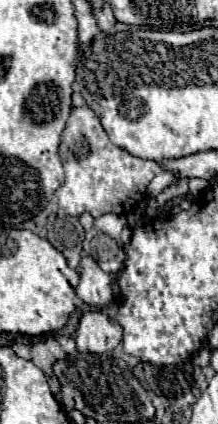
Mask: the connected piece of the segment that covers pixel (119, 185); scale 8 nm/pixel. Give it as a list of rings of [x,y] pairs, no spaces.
[[[87,104],[71,108],[71,116],[61,134],[59,156],[65,168],[65,184],[55,194],[59,198],[59,206],[69,216],[81,216],[83,212],[89,212],[95,218],[107,212],[127,214],[143,200],[147,184],[153,180],[155,172],[161,172],[159,162],[137,158],[109,142],[99,118]]]

